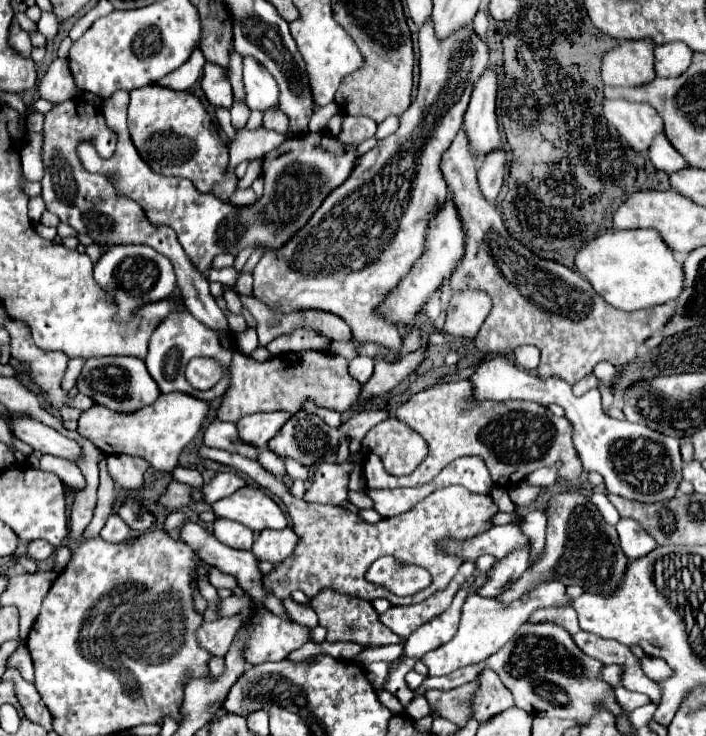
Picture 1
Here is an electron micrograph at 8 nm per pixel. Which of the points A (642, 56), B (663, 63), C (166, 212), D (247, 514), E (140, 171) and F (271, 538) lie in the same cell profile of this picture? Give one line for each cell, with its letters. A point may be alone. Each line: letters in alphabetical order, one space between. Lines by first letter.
A
B
C E
D
F

